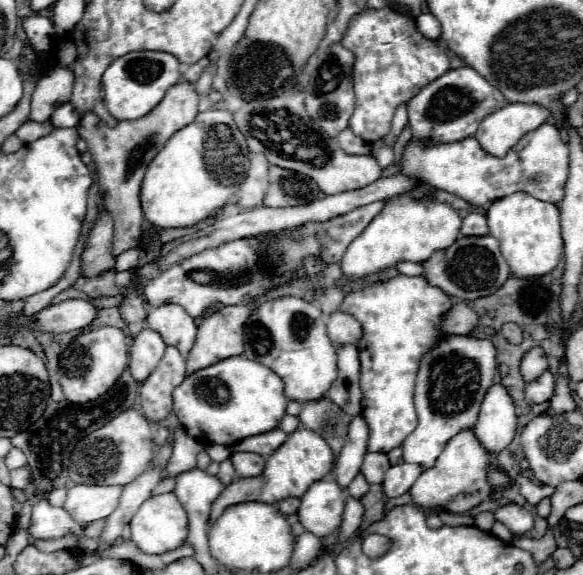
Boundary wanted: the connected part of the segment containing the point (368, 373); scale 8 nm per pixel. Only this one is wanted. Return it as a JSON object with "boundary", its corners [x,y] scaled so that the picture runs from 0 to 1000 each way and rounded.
{"boundary":[[[690,477],[604,504],[590,515],[583,543],[607,550],[624,570],[611,602],[617,616],[621,723],[628,723],[635,737],[635,786],[669,786],[714,744],[707,696],[714,647],[724,619],[765,588],[758,577],[758,553],[775,529],[779,522],[772,522],[772,515],[731,494],[724,480],[703,483]]]}

